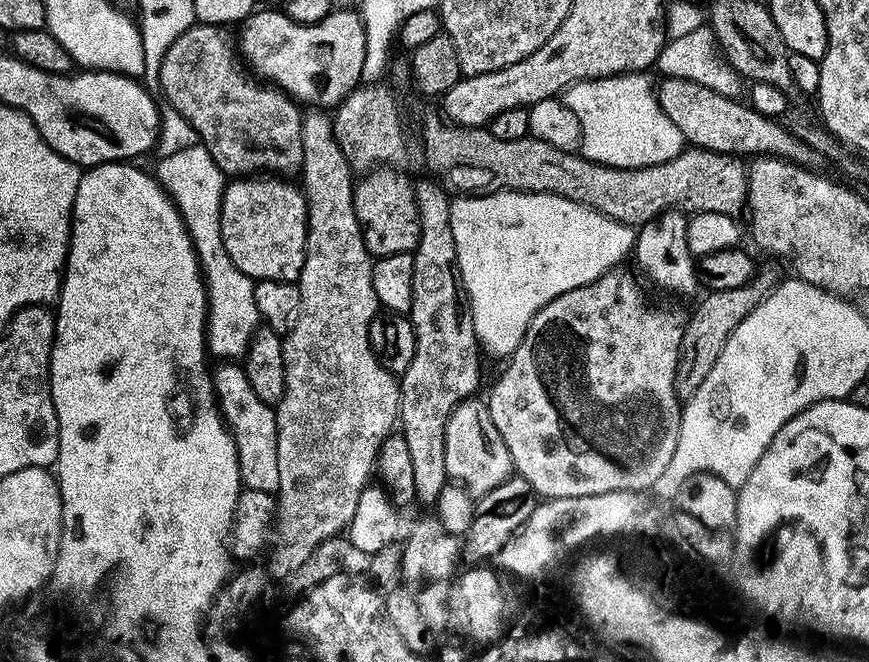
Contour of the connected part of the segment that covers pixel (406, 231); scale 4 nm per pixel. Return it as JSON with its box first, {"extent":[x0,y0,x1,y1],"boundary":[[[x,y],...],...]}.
{"extent":[354,166,420,258],"boundary":[[[381,166],[363,173],[354,184],[354,210],[364,231],[364,245],[369,256],[379,258],[390,254],[402,254],[403,252],[415,252],[420,237],[420,219],[418,218],[418,206],[416,205],[416,190],[413,181],[408,181],[403,171],[391,166]]]}

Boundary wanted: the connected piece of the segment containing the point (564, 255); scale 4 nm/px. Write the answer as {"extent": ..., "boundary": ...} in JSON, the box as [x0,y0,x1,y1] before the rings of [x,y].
{"extent":[450,192,636,357],"boundary":[[[490,192],[487,194],[464,194],[452,200],[450,210],[450,226],[454,230],[454,246],[456,247],[456,267],[460,274],[460,283],[467,295],[468,306],[472,309],[472,321],[476,338],[480,341],[481,349],[485,353],[493,352],[496,356],[511,357],[513,350],[520,345],[526,334],[528,324],[554,298],[574,290],[578,286],[586,286],[594,282],[599,276],[605,276],[617,267],[616,264],[624,255],[629,255],[630,249],[636,243],[636,232],[629,225],[620,224],[619,221],[606,214],[587,208],[585,204],[579,204],[573,200],[567,200],[561,196],[555,196],[549,192]]]}

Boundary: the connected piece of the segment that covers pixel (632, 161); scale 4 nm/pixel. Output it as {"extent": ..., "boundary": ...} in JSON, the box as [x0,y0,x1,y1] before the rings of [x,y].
{"extent":[563,74,686,168],"boundary":[[[644,74],[607,76],[604,80],[580,80],[563,93],[565,104],[578,114],[582,122],[582,138],[579,151],[588,160],[608,164],[612,168],[644,168],[648,164],[661,164],[673,160],[685,147],[686,141],[674,122],[660,108],[654,84]]]}

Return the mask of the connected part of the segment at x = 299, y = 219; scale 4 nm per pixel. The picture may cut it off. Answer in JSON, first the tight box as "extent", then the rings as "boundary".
{"extent":[220,174,308,282],"boundary":[[[252,174],[224,185],[220,207],[222,246],[226,246],[230,262],[253,282],[296,282],[302,274],[308,237],[308,200],[303,187],[288,180],[291,179]]]}

